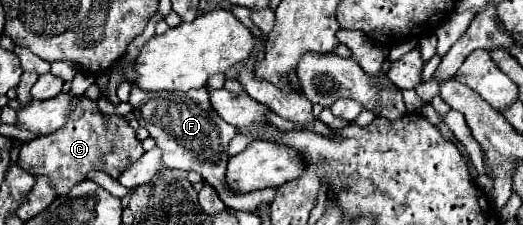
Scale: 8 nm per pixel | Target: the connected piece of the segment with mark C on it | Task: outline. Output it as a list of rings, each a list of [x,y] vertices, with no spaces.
[[[81,96],[75,110],[71,112],[67,124],[43,138],[25,142],[17,164],[31,172],[33,176],[49,176],[55,192],[59,196],[67,194],[75,184],[87,178],[91,170],[103,170],[109,176],[117,178],[129,164],[143,156],[143,146],[135,136],[135,130],[121,116],[103,116],[97,108],[97,102]]]

